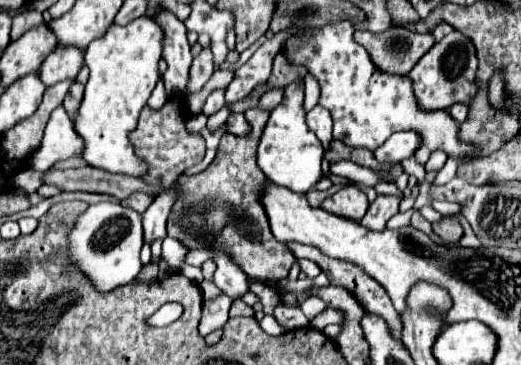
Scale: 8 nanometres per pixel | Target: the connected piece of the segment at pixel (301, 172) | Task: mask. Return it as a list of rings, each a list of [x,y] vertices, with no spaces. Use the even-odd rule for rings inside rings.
[[[292,82],[284,88],[284,100],[278,108],[270,112],[270,120],[264,128],[264,134],[258,144],[258,168],[266,174],[268,180],[272,180],[278,186],[290,188],[292,192],[306,194],[310,192],[320,180],[322,180],[322,142],[318,136],[306,126],[304,110],[304,84]]]

